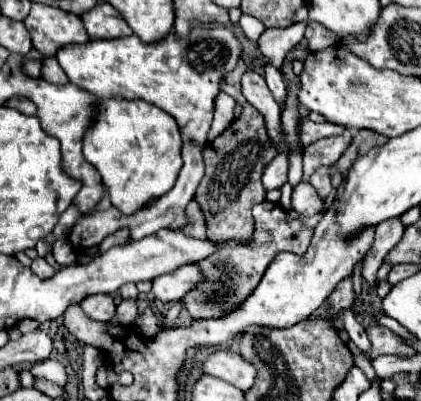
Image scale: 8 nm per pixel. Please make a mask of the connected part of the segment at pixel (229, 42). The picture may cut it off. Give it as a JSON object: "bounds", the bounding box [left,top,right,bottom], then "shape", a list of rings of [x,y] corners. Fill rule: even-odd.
{"bounds":[55,26,241,250],"shape":[[[203,26],[195,28],[189,38],[179,40],[175,32],[171,32],[165,40],[157,44],[145,44],[137,36],[125,36],[115,40],[89,40],[81,46],[63,46],[57,50],[55,58],[59,66],[69,76],[69,82],[75,86],[91,92],[97,98],[143,98],[161,110],[169,112],[183,134],[183,168],[179,172],[179,178],[175,186],[157,200],[147,210],[137,210],[135,214],[121,214],[115,206],[109,210],[97,212],[93,216],[81,216],[75,228],[69,234],[69,242],[75,250],[87,250],[121,228],[131,230],[131,238],[139,240],[145,236],[151,236],[153,232],[161,228],[175,228],[181,230],[185,226],[185,206],[189,200],[193,200],[195,190],[199,186],[199,180],[203,178],[203,156],[201,146],[207,142],[207,132],[211,128],[213,120],[213,100],[219,92],[221,78],[235,68],[241,54],[241,44],[233,36],[231,30],[225,30],[221,26]],[[181,56],[183,66],[177,72],[171,72],[167,68],[167,58]]]}

